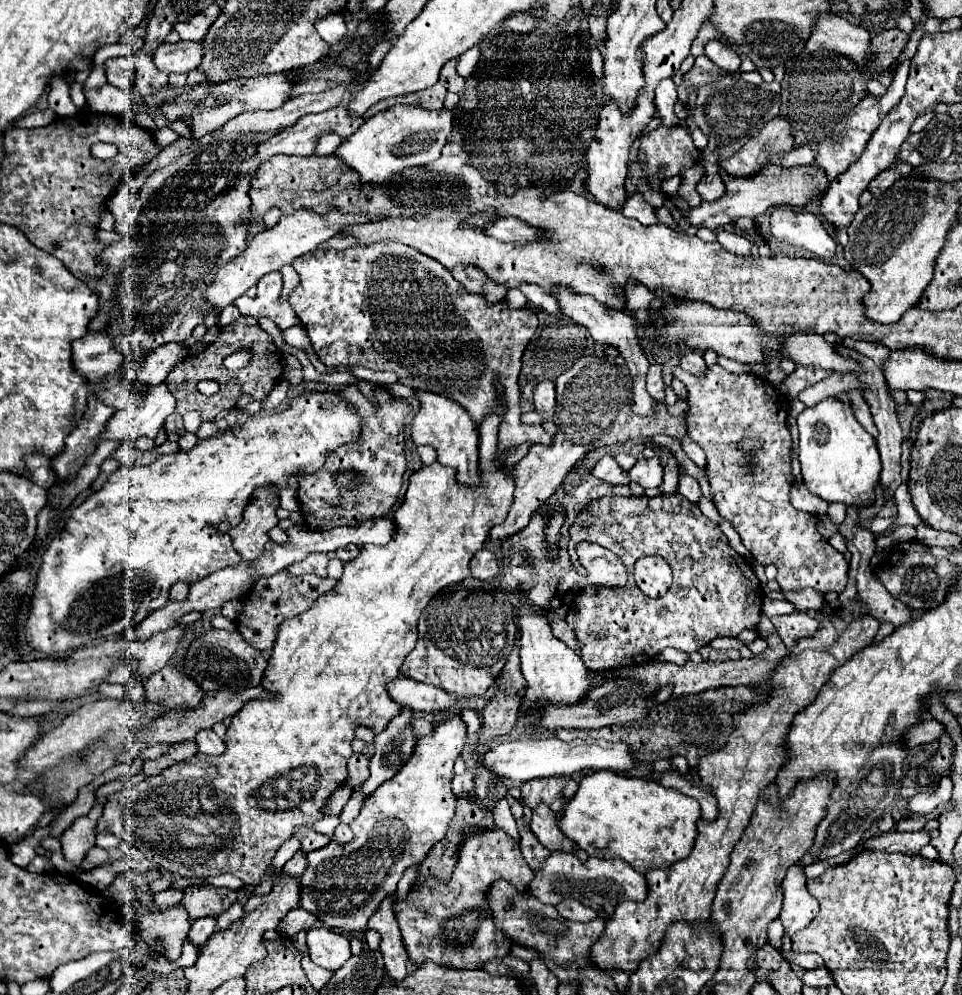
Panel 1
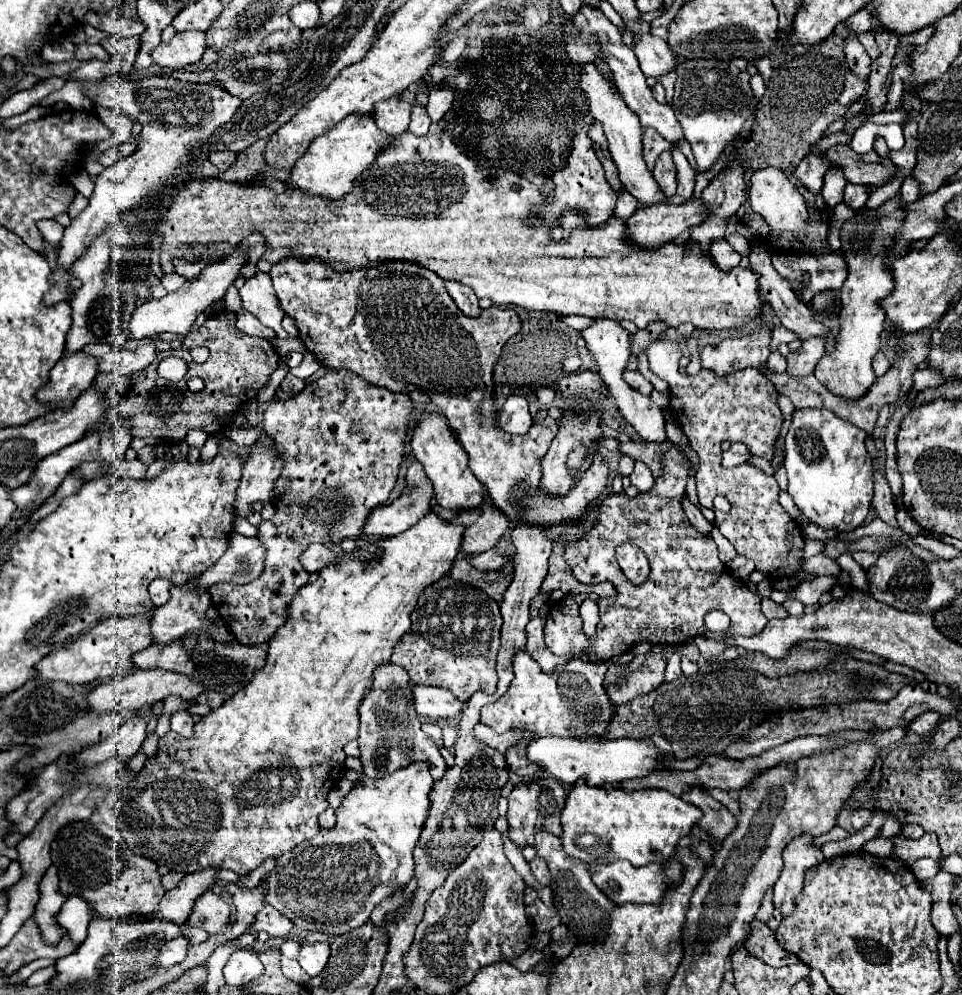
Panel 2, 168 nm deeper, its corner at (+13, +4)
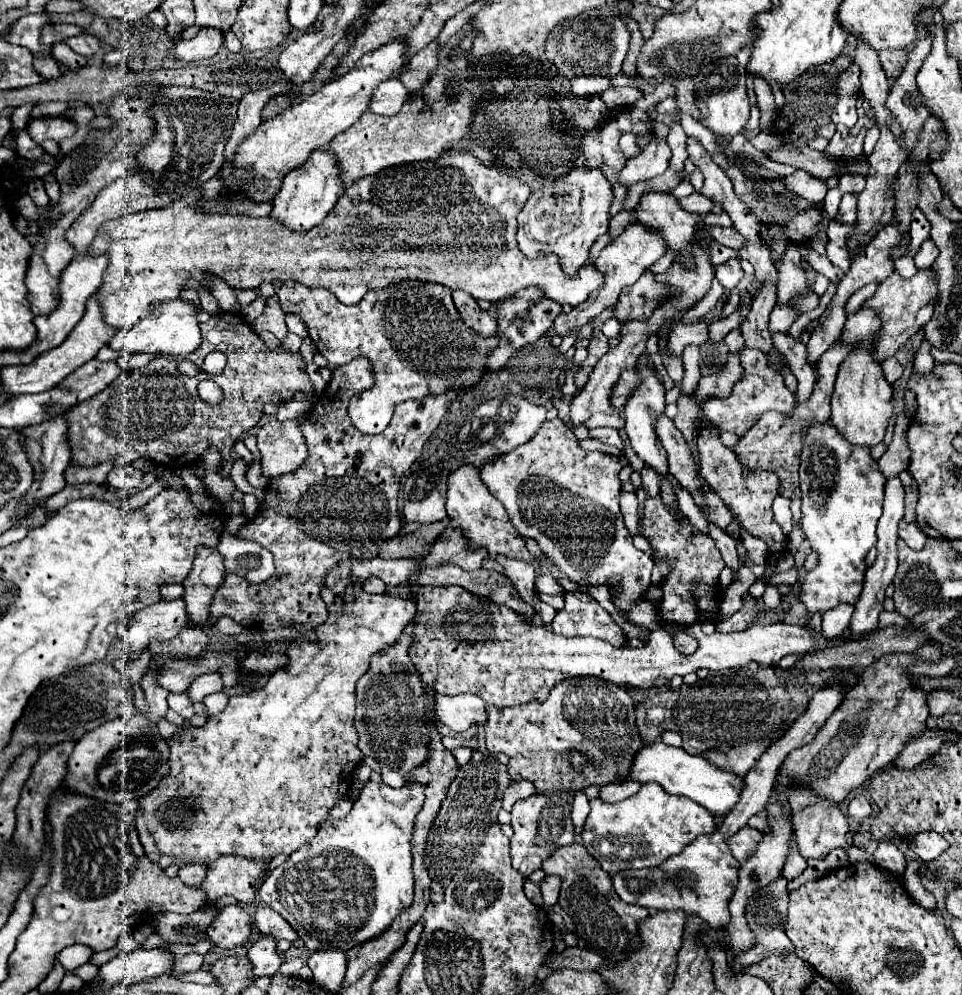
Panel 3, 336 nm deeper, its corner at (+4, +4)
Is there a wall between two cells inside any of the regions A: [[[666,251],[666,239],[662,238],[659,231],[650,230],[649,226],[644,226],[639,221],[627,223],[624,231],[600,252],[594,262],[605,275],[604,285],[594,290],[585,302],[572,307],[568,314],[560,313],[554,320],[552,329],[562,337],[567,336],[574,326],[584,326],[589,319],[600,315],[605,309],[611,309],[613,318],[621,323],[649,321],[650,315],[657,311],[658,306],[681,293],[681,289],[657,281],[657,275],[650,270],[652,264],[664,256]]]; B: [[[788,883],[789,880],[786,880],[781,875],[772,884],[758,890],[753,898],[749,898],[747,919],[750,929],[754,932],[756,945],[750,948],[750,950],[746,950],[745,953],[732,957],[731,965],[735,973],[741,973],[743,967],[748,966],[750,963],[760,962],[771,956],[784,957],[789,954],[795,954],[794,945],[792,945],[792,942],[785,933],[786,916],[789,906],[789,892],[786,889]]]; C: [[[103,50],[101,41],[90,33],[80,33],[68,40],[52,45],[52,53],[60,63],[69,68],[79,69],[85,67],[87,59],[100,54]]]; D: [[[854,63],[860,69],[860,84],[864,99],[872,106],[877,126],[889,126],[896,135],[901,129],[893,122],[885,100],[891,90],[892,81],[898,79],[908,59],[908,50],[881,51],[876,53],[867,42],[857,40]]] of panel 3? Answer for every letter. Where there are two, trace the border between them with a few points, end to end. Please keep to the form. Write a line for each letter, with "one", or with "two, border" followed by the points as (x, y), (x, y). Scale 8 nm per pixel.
A: two, border (649, 269), (647, 268), (634, 283), (626, 285), (621, 290), (611, 308)
B: one
C: two, border (65, 40), (74, 50), (87, 58)
D: two, border (879, 53), (878, 58), (883, 71), (891, 82)

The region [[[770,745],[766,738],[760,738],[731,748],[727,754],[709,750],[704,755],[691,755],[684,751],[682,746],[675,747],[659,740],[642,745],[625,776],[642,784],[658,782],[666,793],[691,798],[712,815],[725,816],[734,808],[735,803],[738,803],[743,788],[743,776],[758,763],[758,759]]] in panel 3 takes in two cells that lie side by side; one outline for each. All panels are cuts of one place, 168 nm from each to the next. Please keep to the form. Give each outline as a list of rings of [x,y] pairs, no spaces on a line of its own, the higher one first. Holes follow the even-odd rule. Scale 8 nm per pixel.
[[[766,738],[754,739],[731,748],[727,754],[720,753],[718,750],[709,750],[703,757],[715,766],[743,777],[758,763],[758,759],[770,748],[770,745],[770,741]]]
[[[656,741],[642,745],[631,761],[625,776],[638,783],[658,782],[666,793],[691,798],[699,806],[704,806],[712,815],[728,814],[738,803],[743,788],[743,777],[715,766],[703,755],[691,755],[683,747],[675,747]]]

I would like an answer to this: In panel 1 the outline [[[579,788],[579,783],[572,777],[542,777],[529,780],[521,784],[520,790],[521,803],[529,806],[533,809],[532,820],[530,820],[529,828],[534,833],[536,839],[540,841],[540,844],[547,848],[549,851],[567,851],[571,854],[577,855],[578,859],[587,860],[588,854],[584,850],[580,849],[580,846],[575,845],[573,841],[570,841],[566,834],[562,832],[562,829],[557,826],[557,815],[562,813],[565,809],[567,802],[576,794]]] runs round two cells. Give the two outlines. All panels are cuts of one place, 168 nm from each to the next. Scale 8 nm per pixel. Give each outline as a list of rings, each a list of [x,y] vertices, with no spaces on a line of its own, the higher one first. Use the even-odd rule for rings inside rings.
[[[542,777],[521,784],[521,803],[531,809],[543,804],[560,815],[567,802],[576,794],[579,783],[572,777]]]
[[[539,805],[537,809],[533,809],[532,820],[530,820],[529,828],[534,833],[540,844],[549,851],[567,851],[577,855],[578,859],[587,860],[588,854],[570,841],[562,829],[557,826],[557,814],[547,805]]]

